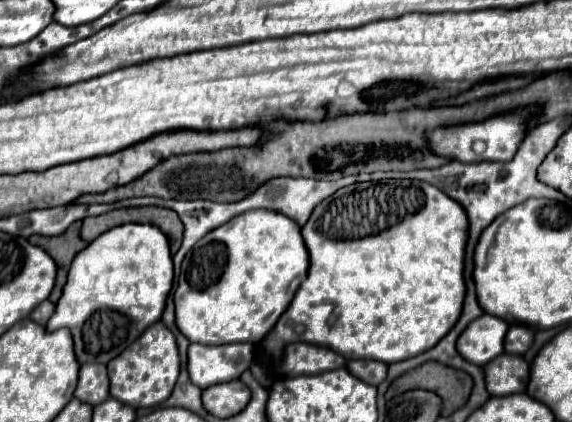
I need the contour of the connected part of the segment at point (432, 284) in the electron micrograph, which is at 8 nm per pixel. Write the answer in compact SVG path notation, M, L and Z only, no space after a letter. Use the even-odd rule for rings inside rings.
M386 179L386 181L354 183L354 185L338 189L336 193L322 199L314 207L310 219L302 227L302 237L304 237L304 243L306 243L306 249L310 255L308 277L298 287L292 303L282 313L276 327L262 341L264 355L272 361L278 361L286 343L304 341L304 343L328 347L328 349L340 353L344 359L376 359L382 363L396 363L396 361L416 357L416 355L424 353L426 349L434 347L454 327L456 319L460 317L460 303L464 303L466 287L464 287L464 279L462 279L462 259L464 259L464 245L466 245L464 243L466 229L468 229L468 219L464 219L464 209L460 207L460 203L452 203L452 199L448 199L448 195L444 195L442 191L436 191L436 187L432 187L430 183L424 183L424 181Z

